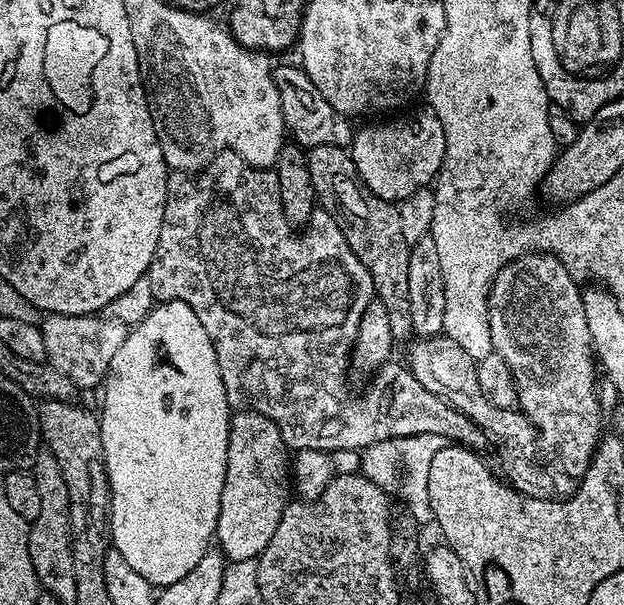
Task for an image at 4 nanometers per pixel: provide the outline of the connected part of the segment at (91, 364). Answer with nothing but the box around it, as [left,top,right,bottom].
[39,314,129,389]

